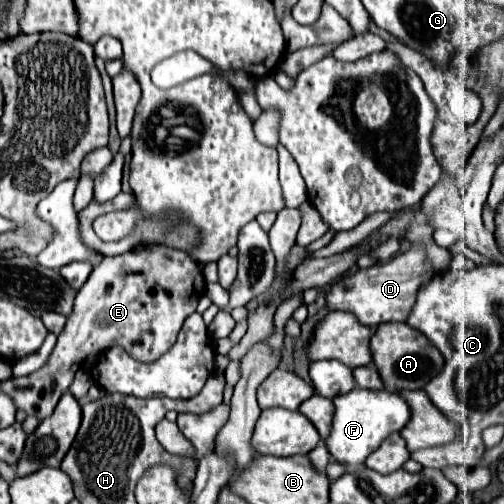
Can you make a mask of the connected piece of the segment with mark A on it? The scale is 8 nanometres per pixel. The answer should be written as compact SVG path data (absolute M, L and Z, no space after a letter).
M403 322L379 324L375 336L371 338L371 354L373 354L373 364L379 368L379 374L383 376L385 388L391 392L425 388L425 384L443 370L445 362L441 352L429 342L429 338L423 332Z

